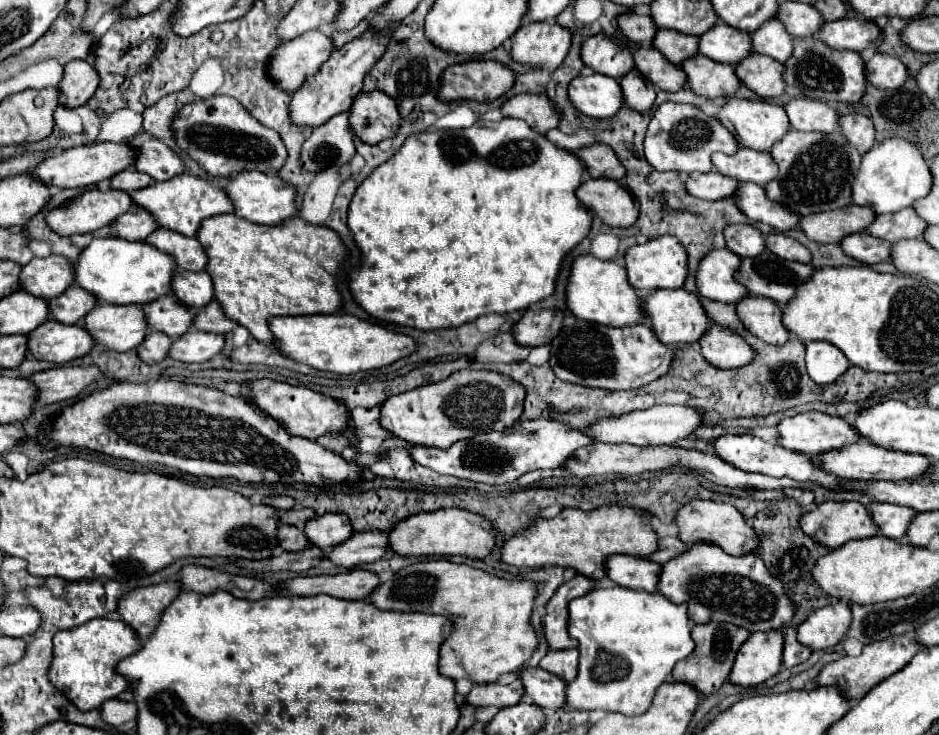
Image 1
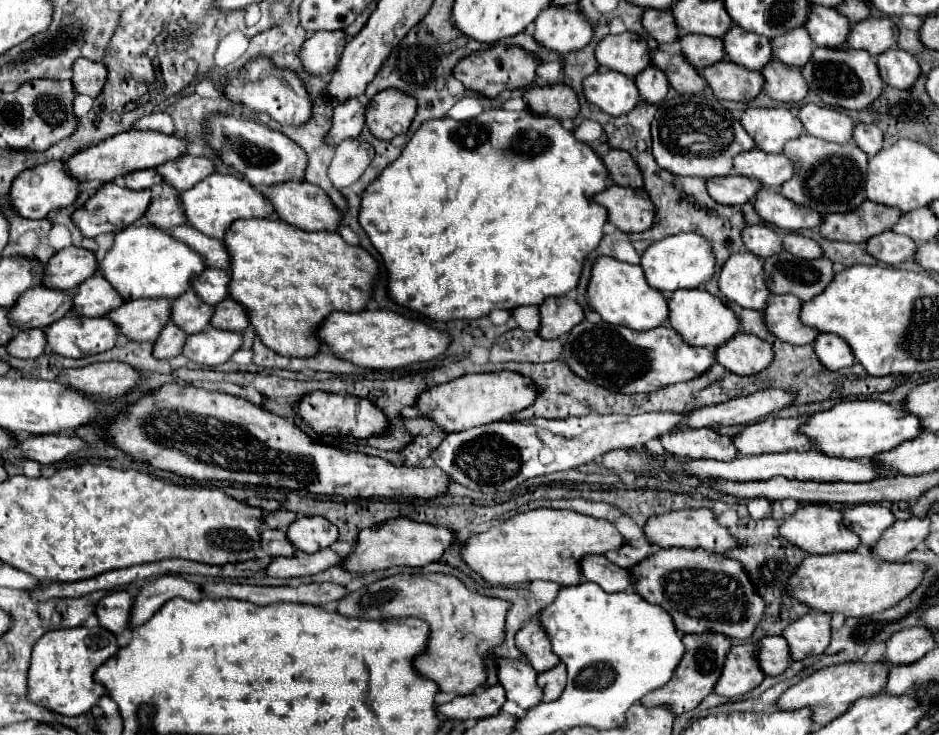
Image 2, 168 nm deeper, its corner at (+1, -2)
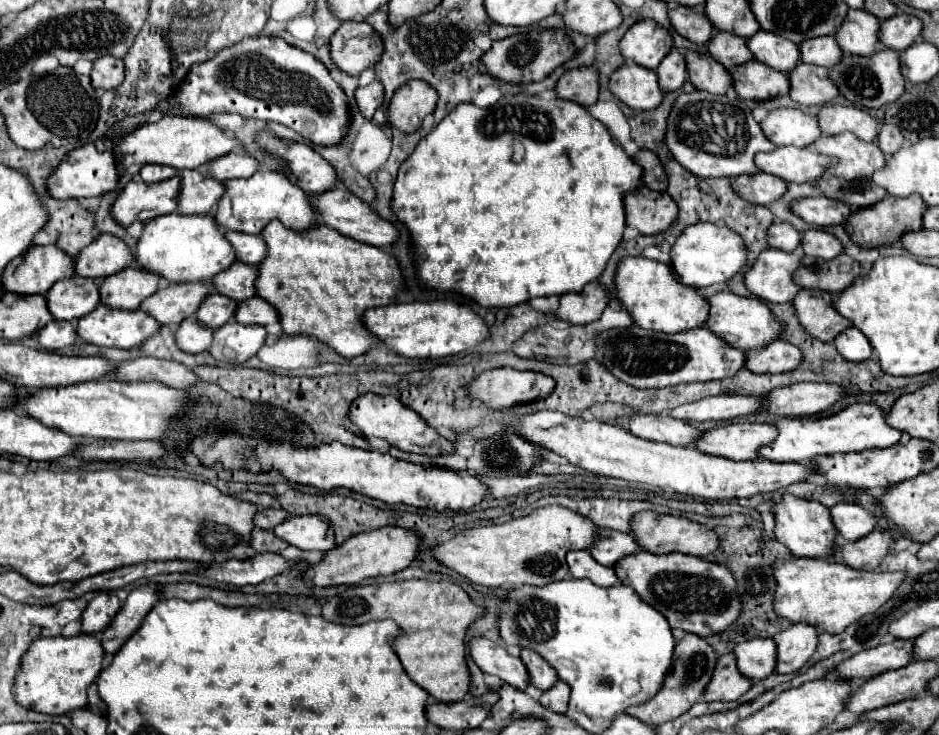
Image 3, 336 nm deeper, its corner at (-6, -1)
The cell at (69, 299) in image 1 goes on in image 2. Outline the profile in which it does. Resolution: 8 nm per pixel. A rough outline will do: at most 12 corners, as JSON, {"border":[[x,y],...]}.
{"border":[[96,273],[74,291],[72,309],[108,315],[124,299]]}

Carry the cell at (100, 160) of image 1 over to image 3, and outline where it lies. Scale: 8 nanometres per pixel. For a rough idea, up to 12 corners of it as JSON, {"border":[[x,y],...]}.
{"border":[[163,118],[115,142],[123,168],[201,168],[239,142],[203,118]]}

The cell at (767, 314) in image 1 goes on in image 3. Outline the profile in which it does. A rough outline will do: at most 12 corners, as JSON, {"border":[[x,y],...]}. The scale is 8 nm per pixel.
{"border":[[801,290],[795,312],[801,328],[831,342],[849,324],[827,292]]}

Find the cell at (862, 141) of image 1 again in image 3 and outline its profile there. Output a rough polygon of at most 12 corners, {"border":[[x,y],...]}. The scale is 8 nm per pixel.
{"border":[[883,124],[877,146],[895,154],[903,146],[903,134],[893,124]]}

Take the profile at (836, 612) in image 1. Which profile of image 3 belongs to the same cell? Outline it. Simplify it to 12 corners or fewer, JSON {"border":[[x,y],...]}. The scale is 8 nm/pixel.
{"border":[[811,624],[779,632],[777,672],[797,672],[817,650]]}

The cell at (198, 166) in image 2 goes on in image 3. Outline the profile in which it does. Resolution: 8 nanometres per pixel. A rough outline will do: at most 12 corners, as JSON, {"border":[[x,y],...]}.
{"border":[[229,152],[203,166],[205,176],[219,182],[249,178],[257,160]]}

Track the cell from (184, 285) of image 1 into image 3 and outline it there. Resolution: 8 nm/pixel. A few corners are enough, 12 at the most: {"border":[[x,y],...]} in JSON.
{"border":[[233,262],[211,282],[235,302],[255,296],[257,266]]}

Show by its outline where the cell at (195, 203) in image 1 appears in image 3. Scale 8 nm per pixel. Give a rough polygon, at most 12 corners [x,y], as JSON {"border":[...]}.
{"border":[[283,172],[223,182],[215,222],[259,234],[277,218],[315,226],[309,196]]}

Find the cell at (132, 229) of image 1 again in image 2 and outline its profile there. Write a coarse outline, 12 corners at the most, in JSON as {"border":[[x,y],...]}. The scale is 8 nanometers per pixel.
{"border":[[162,183],[150,203],[150,225],[164,231],[184,225],[180,193]]}

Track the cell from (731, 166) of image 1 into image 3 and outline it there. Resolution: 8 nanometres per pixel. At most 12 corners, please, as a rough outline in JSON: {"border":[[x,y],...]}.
{"border":[[795,146],[759,152],[757,170],[787,184],[817,180],[831,162]]}

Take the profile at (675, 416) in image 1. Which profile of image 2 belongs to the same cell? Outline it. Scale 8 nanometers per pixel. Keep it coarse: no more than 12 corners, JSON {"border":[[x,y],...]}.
{"border":[[762,389],[696,409],[680,427],[748,425],[794,405],[796,393]]}

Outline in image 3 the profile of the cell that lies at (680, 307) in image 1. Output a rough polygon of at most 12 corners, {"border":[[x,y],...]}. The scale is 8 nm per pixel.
{"border":[[729,290],[705,296],[705,326],[747,352],[779,338],[765,302]]}

